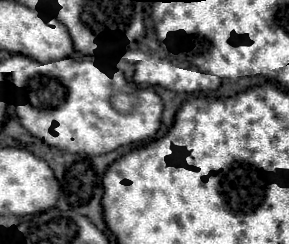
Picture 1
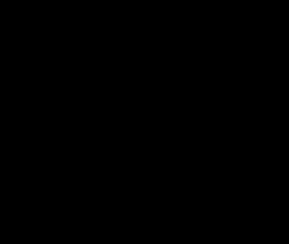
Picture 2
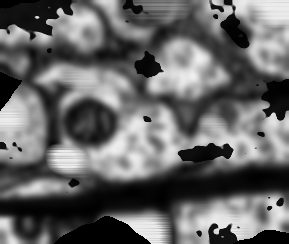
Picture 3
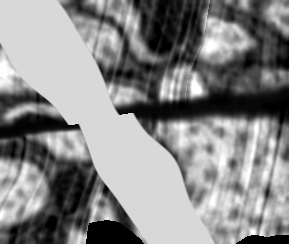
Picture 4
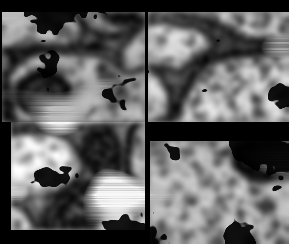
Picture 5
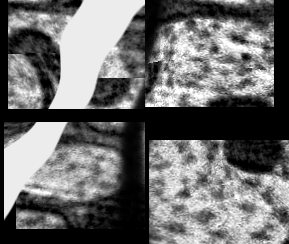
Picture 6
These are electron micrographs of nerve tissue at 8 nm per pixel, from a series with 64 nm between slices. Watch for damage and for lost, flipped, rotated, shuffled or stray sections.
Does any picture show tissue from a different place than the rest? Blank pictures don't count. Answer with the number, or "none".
none

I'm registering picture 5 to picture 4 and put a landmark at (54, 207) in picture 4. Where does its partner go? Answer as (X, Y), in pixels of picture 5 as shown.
(93, 172)

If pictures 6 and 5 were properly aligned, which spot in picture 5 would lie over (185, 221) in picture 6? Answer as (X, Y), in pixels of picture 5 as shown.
(189, 230)

